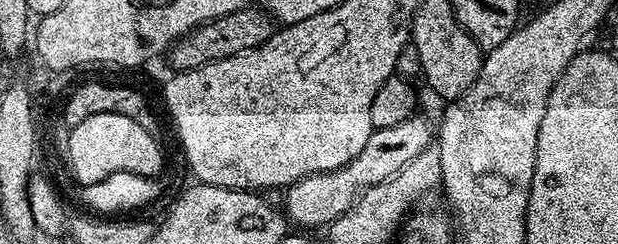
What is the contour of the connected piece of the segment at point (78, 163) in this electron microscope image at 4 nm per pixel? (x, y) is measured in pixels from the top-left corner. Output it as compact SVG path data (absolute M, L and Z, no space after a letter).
M91 115L68 130L67 164L78 186L97 183L115 172L156 177L165 168L165 157L154 134L147 132L127 115Z

